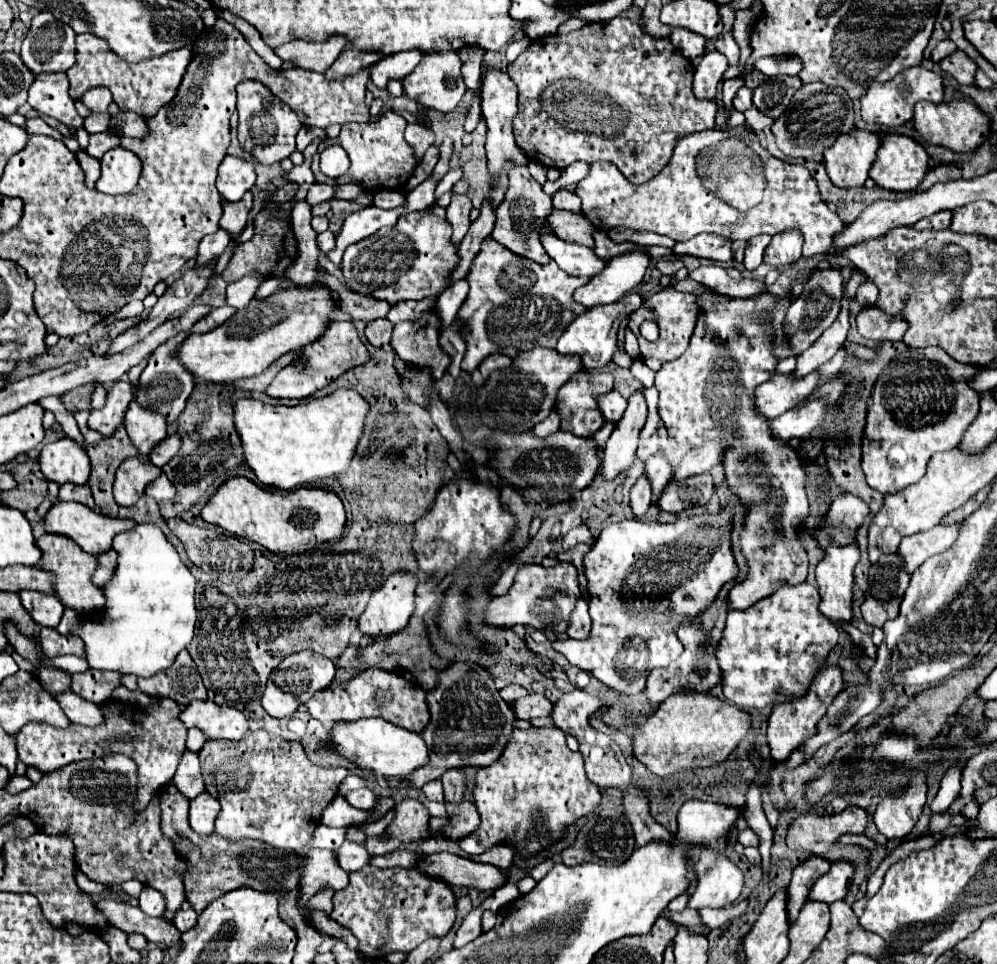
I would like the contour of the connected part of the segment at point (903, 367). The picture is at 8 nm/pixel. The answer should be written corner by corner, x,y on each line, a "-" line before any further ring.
909,348
883,368
867,410
861,462
867,484
873,490
883,496
903,490
923,478
927,462
935,452
957,446
963,430
979,410
979,394
967,386
967,378
977,372
975,366
955,362
941,348

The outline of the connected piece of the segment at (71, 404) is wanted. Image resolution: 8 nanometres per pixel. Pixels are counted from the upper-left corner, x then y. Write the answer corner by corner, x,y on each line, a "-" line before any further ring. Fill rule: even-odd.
89,384
89,386
83,386
83,388
77,388
77,390
71,390
69,394
61,396
65,406
71,410
71,412
77,412
77,410
89,410
89,398
91,398
91,392
93,392
95,384

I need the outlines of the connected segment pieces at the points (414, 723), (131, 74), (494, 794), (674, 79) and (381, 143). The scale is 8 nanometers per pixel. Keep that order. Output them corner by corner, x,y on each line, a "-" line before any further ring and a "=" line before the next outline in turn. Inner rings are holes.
367,668
347,682
333,682
331,686
315,692
309,702
305,702
307,712
323,724
333,724
339,720
359,720
359,718
383,718
409,732
421,732
429,722
429,708
425,702
425,690
411,684
395,672
381,668
=
81,34
81,36
77,36
77,62
66,72
70,83
69,94
74,100
77,100
88,89
105,86
111,90
113,100
117,102
117,106
121,110
133,110
133,112
149,118
161,106
165,106
173,100
191,58
193,58
193,50
181,48
181,50
173,50
173,52
157,56
157,58
141,60
139,64
131,64
131,62
121,60
117,54
113,54
109,44
101,38
97,38
95,34
=
535,726
511,734
503,754
491,766
479,768
471,794
481,824
471,836
459,842
461,850
469,856
483,854
495,844
511,844
519,848
521,840
527,836
525,829
534,827
533,808
539,808
545,814
549,830
560,839
569,826
593,812
601,802
601,790
589,782
581,752
571,752
567,748
561,730
=
633,4
629,10
621,12
619,16
615,16
609,22
591,22
591,24
585,24
583,28
579,28
575,32
549,34
549,36
535,38
535,40
531,40
529,48
523,54
519,54
513,64
507,66
507,74
511,76
511,80
519,88
519,110
517,110
517,116
513,118
513,134
515,134
517,146
525,152
529,162
563,170
569,164
579,162
579,160
583,160
587,164
599,162
599,160
607,160
607,162
615,164
629,182
643,184
643,182
651,180
653,176
657,176
657,170
661,170
665,166
665,162
669,162
677,140
681,140
681,138
685,138
685,136
689,136
693,132
715,128
717,104
715,102
701,102
699,98
693,98
693,92
691,92
693,64
687,58
683,58
683,54
671,44
671,40
653,40
653,38
649,38
641,30
639,18
641,18
641,10
=
393,110
383,112
377,122
345,124
341,128
339,138
319,144
319,150
313,156
313,164
311,164
311,170
315,174
315,180
319,184
331,184
331,186
337,186
337,184
357,184
357,186
361,186
367,192
401,190
407,184
407,180
415,174
415,168
417,168
415,152
413,152
413,148
403,138
405,126
407,126
407,120
401,114
393,112
-
331,144
341,144
341,148
347,152
347,156
351,160
349,170
341,178
329,178
329,176
325,176
319,170
319,154
323,152
323,148
327,148

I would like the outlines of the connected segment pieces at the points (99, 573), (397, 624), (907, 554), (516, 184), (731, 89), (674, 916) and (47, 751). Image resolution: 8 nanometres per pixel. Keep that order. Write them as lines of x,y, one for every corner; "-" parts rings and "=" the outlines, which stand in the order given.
107,550
103,554
97,554
97,568
91,576
91,582
95,586
105,586
105,582
109,582
109,578
113,576
113,570
117,566
117,554
115,550
=
395,570
393,574
389,574
385,584
371,594
371,600
359,618
359,630
375,638
389,638
399,630
403,630
415,610
415,586
417,586
417,576
413,572
=
961,524
935,526
935,528
929,528
929,530
923,530
919,534
903,538
897,552
899,552
901,560
903,560
905,572
913,574
929,556
941,554
949,546
953,546
959,526
=
513,166
509,172
509,188
505,194
505,200
497,208
497,220
495,220
495,230
493,230
493,240
499,244
507,246
511,252
525,256
537,264
547,264
549,256
545,254
545,248
537,240
537,234
543,230
543,220
549,216
553,210
551,198
541,190
541,186
531,178
527,166
=
731,78
731,80
723,80
723,102
725,102
725,108
731,110
731,100
733,96
737,94
737,90
745,84
743,78
=
685,908
683,912
671,912
666,910
665,915
676,924
689,926
689,928
693,928
693,930
701,930
701,934
709,934
709,930
705,930
705,928
701,926
699,912
697,912
697,910
691,910
691,908
=
109,698
101,702
105,710
105,724
95,728
53,728
47,724
23,726
17,734
17,752
19,760
27,766
37,768
43,774
49,774
57,768
63,768
71,762
89,760
89,758
103,758
111,752
119,752
129,756
137,764
137,798
135,798
135,812
147,808
151,798
161,792
173,778
177,764
185,752
185,736
187,730
181,726
179,720
179,706
171,698
157,698
149,708
139,708
129,702
121,702

